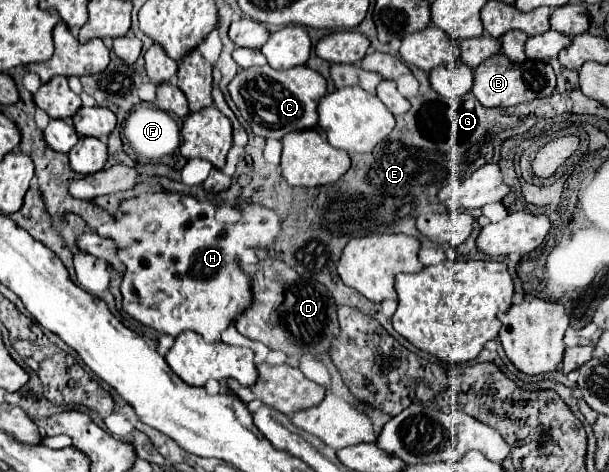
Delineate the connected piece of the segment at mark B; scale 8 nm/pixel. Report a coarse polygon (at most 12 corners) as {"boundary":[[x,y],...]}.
{"boundary":[[498,52],[474,70],[482,106],[508,108],[546,98],[550,64],[514,64]]}

